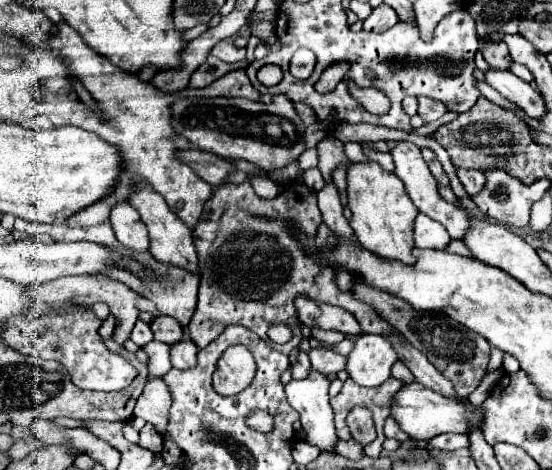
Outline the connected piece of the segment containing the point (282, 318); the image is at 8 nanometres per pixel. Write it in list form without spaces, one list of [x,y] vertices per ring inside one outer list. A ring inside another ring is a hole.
[[[249,180],[241,182],[241,184],[225,184],[225,186],[217,186],[213,196],[209,198],[209,202],[205,204],[201,222],[193,228],[193,244],[199,256],[199,272],[201,272],[201,286],[199,286],[199,302],[197,302],[197,310],[189,322],[189,336],[195,342],[195,346],[201,350],[205,346],[209,346],[221,332],[225,326],[229,324],[239,324],[245,326],[249,330],[253,330],[259,338],[263,338],[273,350],[279,350],[283,354],[289,354],[295,346],[299,346],[301,342],[301,332],[297,328],[297,312],[293,306],[293,300],[297,294],[307,294],[313,300],[321,300],[327,304],[335,304],[341,306],[345,310],[349,310],[357,322],[361,324],[363,332],[377,332],[377,334],[397,334],[399,338],[403,338],[403,334],[399,330],[395,330],[393,326],[389,326],[379,314],[375,314],[369,306],[365,306],[363,302],[355,300],[351,292],[341,292],[337,288],[335,282],[335,274],[331,268],[327,268],[325,264],[317,264],[313,258],[309,258],[301,246],[297,246],[297,242],[285,232],[285,224],[281,224],[281,220],[291,218],[297,220],[299,226],[303,226],[303,230],[309,234],[309,238],[315,236],[317,226],[321,222],[321,212],[317,208],[317,198],[315,194],[303,184],[299,182],[295,186],[297,190],[293,190],[291,194],[279,194],[271,200],[261,198],[255,194],[253,186]],[[275,324],[289,324],[293,328],[293,338],[287,344],[275,344],[269,340],[267,330]]]

